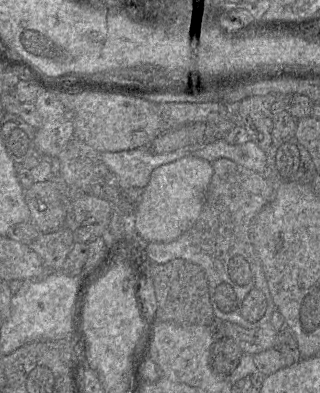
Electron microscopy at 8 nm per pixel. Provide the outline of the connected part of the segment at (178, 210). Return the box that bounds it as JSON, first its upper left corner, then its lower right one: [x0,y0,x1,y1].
[135,155,213,244]

